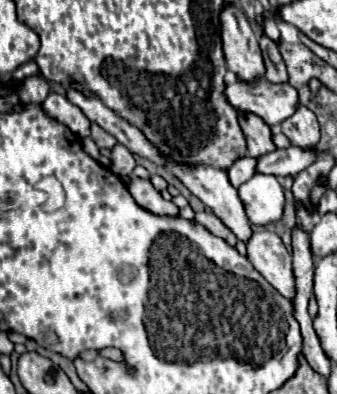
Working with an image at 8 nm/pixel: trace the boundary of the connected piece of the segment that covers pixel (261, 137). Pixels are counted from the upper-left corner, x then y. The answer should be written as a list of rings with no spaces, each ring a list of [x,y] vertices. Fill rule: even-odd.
[[[238,112],[238,120],[240,120],[240,128],[246,136],[250,156],[258,158],[262,154],[276,150],[272,138],[270,138],[270,128],[268,128],[268,124],[264,124],[264,120],[260,120],[260,116],[256,116],[252,112]]]

